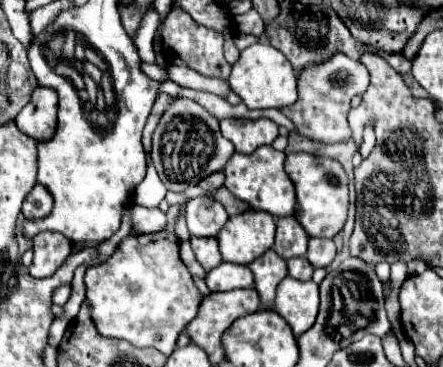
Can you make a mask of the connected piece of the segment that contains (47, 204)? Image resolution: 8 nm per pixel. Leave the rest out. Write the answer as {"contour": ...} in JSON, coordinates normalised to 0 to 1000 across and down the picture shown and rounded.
{"contour":[[[88,504],[88,591],[61,591],[61,597],[93,597],[106,580],[115,580],[115,569],[120,569],[120,537],[97,504]]]}

